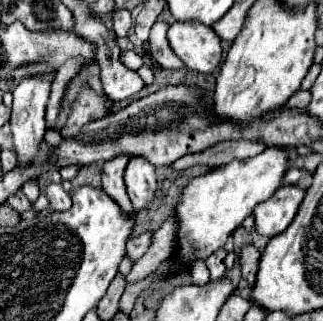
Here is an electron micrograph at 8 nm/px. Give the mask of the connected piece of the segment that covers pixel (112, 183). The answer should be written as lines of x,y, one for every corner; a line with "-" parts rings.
124,154
108,160
104,164
104,172
102,172
102,188
120,206
122,214
126,214
130,218
130,214
134,214
134,208
132,208
132,202
126,194
126,184
124,184
126,164
128,164
128,158

